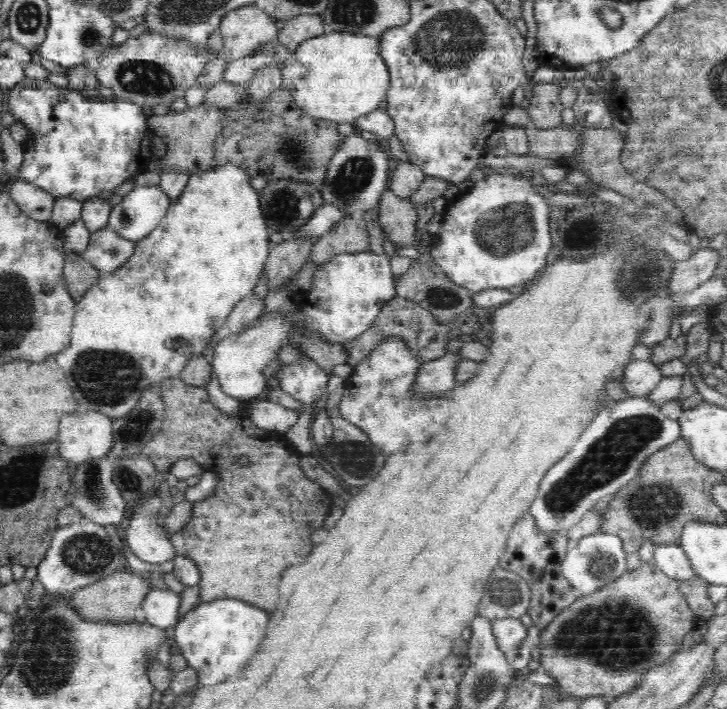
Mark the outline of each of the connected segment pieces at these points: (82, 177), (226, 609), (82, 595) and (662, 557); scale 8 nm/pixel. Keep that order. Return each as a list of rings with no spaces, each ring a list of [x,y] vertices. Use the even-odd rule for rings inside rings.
[[[46,82],[44,86],[16,84],[12,92],[6,94],[5,105],[6,110],[28,129],[28,137],[21,143],[24,160],[17,178],[44,189],[56,199],[69,197],[83,203],[104,190],[114,190],[116,186],[148,171],[148,162],[152,158],[152,133],[142,107],[133,102],[113,97],[88,100],[76,92],[68,92],[68,88],[58,90],[56,85]]]
[[[234,598],[200,602],[198,606],[193,607],[184,615],[174,627],[173,638],[176,646],[180,648],[180,655],[187,660],[189,666],[196,669],[200,686],[220,684],[220,682],[228,680],[232,674],[236,674],[240,668],[244,668],[248,664],[248,660],[252,658],[252,654],[256,654],[260,642],[264,640],[264,632],[268,628],[268,614],[265,610],[258,610],[250,604],[246,604],[242,600],[234,600]]]
[[[114,572],[112,576],[96,582],[96,584],[90,584],[90,586],[84,586],[75,591],[71,596],[71,606],[75,606],[76,610],[79,610],[79,614],[83,614],[84,619],[88,620],[88,623],[132,623],[135,620],[136,610],[140,608],[144,597],[147,596],[146,592],[150,590],[148,581],[152,580],[150,578],[144,580],[140,573]]]
[[[674,542],[658,544],[652,558],[656,561],[657,567],[674,580],[692,580],[698,575],[680,544]]]

